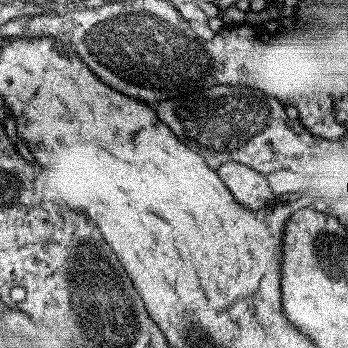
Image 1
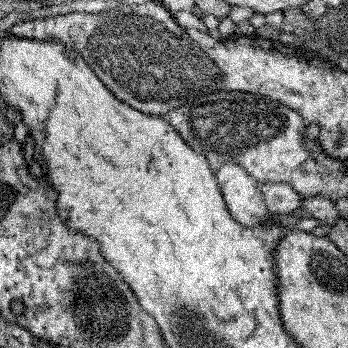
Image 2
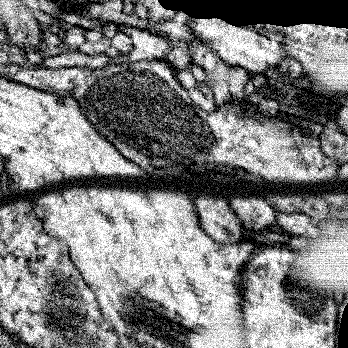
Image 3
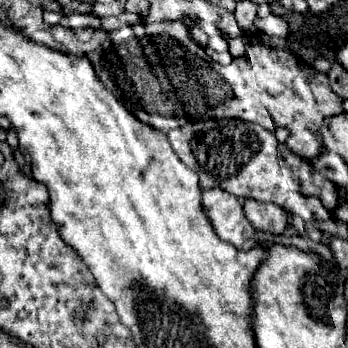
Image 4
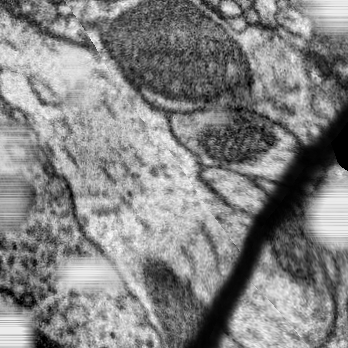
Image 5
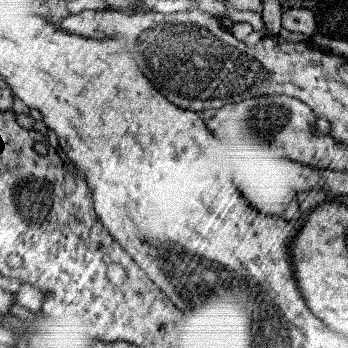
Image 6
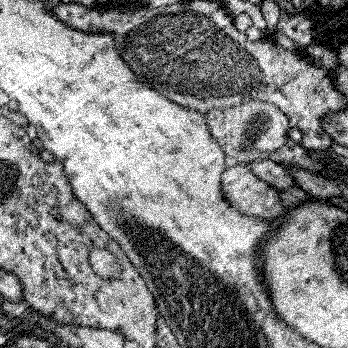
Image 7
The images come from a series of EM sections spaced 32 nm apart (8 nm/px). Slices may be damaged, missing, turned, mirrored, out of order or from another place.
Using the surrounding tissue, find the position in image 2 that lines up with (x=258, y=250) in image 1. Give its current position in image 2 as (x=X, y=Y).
(x=257, y=265)

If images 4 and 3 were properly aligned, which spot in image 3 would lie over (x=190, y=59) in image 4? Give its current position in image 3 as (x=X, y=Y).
(x=175, y=102)

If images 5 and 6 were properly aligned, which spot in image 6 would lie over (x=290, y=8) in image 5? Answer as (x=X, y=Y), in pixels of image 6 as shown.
(x=292, y=6)

